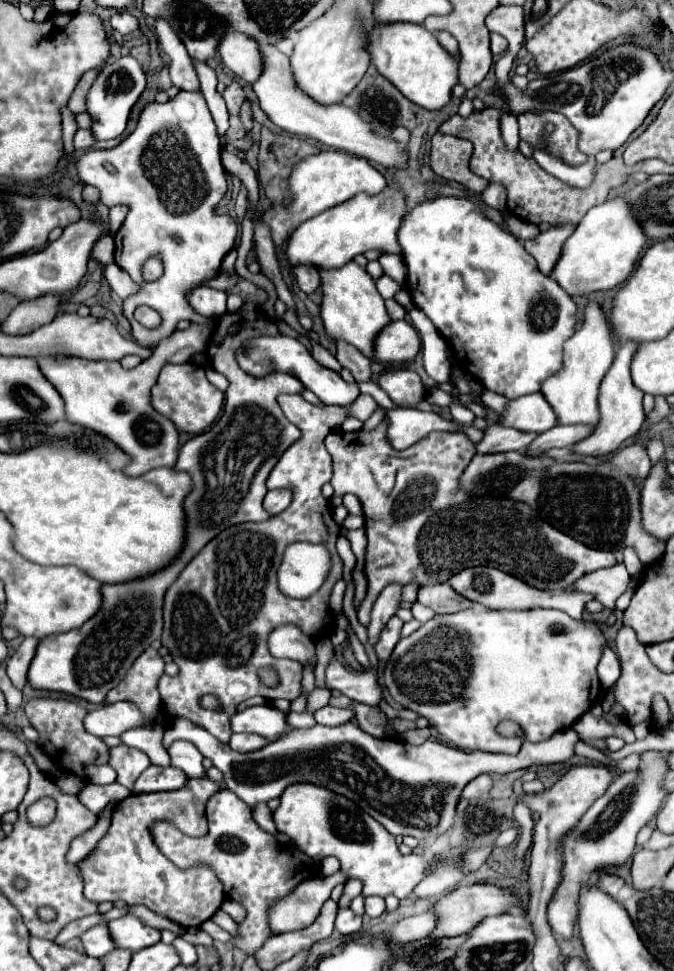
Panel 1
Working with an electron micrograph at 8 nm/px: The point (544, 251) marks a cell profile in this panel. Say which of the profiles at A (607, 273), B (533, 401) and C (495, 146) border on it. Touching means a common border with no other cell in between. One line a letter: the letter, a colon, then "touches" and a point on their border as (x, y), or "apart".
A: touches (562, 250)
B: apart
C: touches (564, 222)

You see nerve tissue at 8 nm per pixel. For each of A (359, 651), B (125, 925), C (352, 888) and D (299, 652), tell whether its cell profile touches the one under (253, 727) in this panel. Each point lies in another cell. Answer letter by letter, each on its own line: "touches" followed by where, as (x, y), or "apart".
A: apart
B: apart
C: apart
D: apart

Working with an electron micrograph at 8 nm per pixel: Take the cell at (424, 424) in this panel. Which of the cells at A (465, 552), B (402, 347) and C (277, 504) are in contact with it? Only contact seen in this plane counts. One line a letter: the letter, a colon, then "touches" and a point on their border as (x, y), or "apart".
A: touches (418, 441)
B: apart
C: apart

